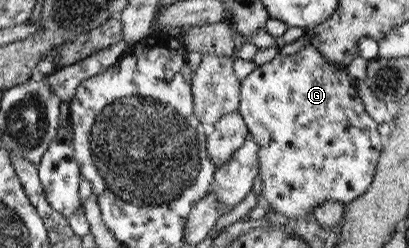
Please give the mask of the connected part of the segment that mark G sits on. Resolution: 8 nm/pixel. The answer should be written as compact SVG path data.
M305 45L296 53L288 56L278 55L274 60L257 66L250 74L248 74L242 85L242 106L239 108L239 113L242 115L243 121L247 124L249 136L260 146L260 180L263 182L261 191L262 202L272 210L280 212L282 216L290 218L290 220L298 220L306 218L312 214L316 207L328 202L328 200L340 201L344 206L358 199L360 195L368 190L368 187L374 182L375 172L378 170L378 156L380 156L380 148L382 148L382 136L378 132L378 124L370 118L370 114L364 110L364 104L358 90L350 83L347 69L334 65L332 61L328 61L327 57L320 52L320 49L314 45Z

